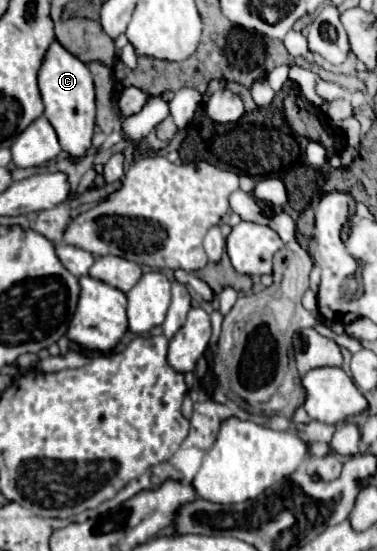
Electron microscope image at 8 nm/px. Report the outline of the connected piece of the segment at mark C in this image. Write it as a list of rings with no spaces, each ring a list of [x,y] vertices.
[[[56,39],[48,47],[42,67],[38,71],[38,87],[44,99],[44,117],[56,129],[60,139],[60,147],[80,157],[92,146],[92,133],[94,133],[94,117],[96,117],[96,99],[94,99],[94,83],[88,71],[88,65],[68,53]]]

